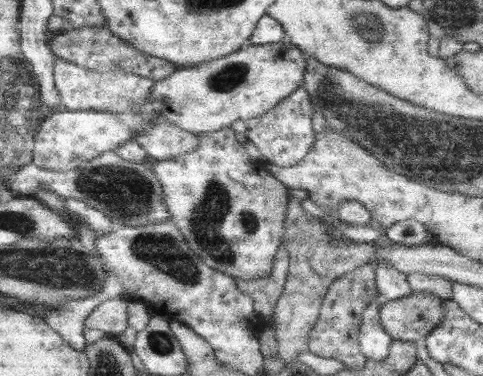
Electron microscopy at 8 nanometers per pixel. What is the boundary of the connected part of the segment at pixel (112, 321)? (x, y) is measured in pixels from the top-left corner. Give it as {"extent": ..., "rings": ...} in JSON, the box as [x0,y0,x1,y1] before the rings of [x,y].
{"extent":[84,297,128,344],"rings":[[[116,297],[99,304],[87,316],[84,328],[97,329],[97,336],[110,337],[122,344],[118,337],[128,328],[127,303],[128,299]]]}

